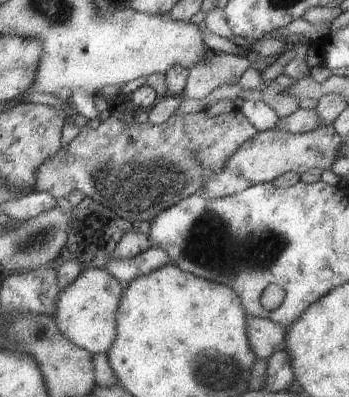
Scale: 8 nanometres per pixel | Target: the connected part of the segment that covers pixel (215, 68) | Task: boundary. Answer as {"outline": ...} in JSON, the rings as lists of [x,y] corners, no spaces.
{"outline":[[[210,51],[203,63],[196,63],[194,68],[189,70],[183,95],[188,99],[202,99],[221,84],[237,84],[239,78],[249,67],[262,72],[280,55],[276,54],[266,59],[257,57],[256,61],[251,62],[247,56]]]}

